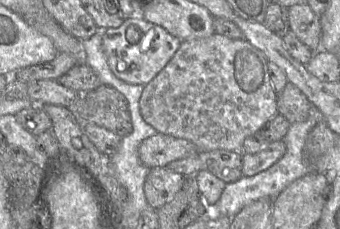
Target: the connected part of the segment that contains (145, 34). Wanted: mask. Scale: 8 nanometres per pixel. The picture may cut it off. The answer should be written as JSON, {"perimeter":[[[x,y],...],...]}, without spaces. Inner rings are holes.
{"perimeter":[[[130,17],[119,27],[106,29],[103,35],[103,49],[112,72],[127,83],[144,86],[167,65],[180,44],[177,37],[143,17]]]}

